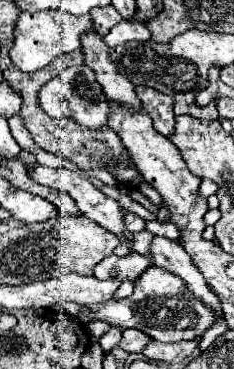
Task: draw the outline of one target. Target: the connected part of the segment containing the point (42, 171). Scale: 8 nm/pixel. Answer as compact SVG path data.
M37 164L29 174L31 174L31 178L35 178L39 184L53 186L53 188L57 188L57 190L67 192L67 194L77 202L79 210L81 210L87 218L93 218L99 226L103 226L105 230L113 232L113 234L121 240L121 244L125 244L125 246L129 246L129 248L133 246L133 232L127 230L127 226L125 226L125 222L123 222L123 220L125 220L125 208L119 206L119 202L115 202L113 198L105 196L101 190L97 190L89 180L81 178L77 172L63 170L63 168L47 168L47 166L41 166L41 164Z

